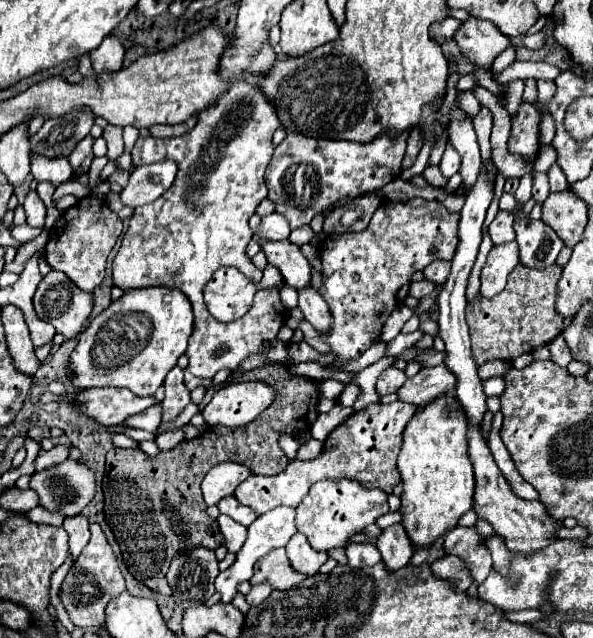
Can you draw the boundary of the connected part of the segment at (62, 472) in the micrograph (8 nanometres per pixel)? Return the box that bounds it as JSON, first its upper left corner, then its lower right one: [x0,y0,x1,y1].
[31,460,95,516]

